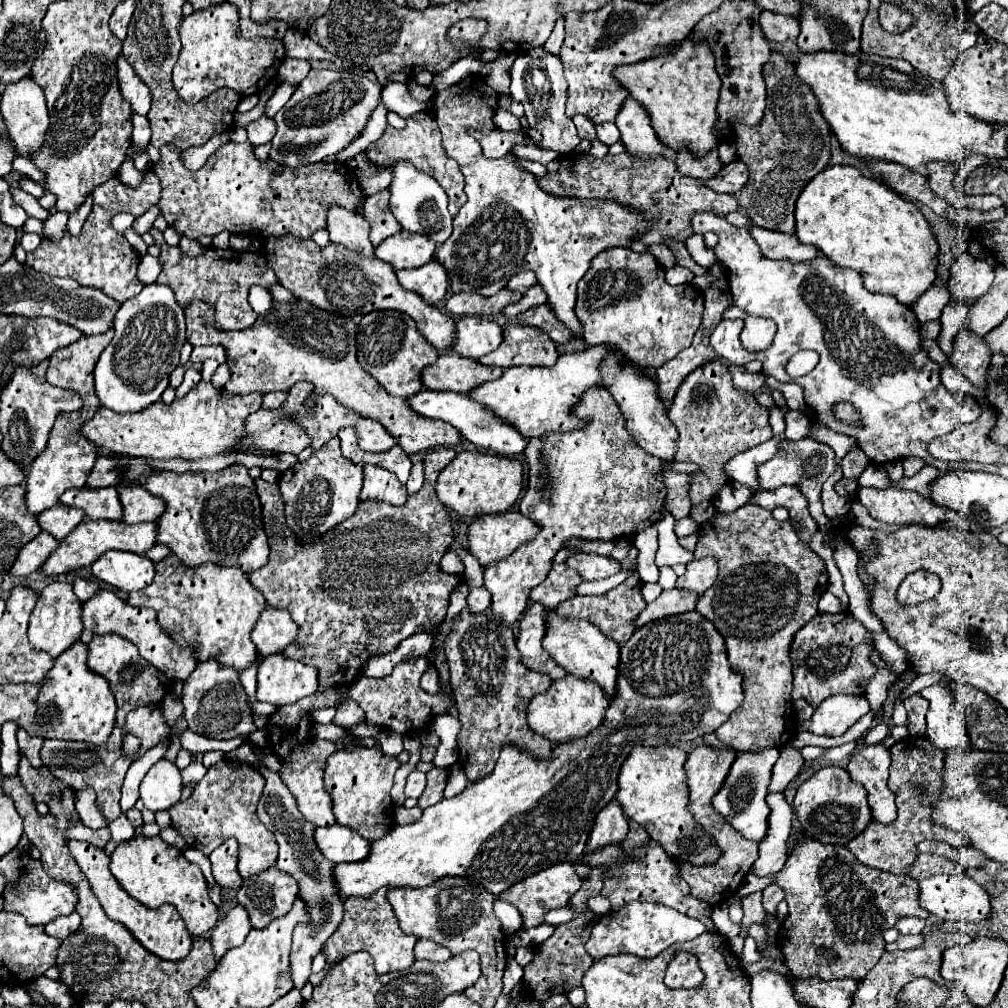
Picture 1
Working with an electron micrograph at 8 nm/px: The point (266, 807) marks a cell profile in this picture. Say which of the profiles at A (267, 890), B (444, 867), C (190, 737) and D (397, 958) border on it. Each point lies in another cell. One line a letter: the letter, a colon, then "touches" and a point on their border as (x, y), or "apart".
A: touches (289, 875)
B: touches (335, 884)
C: touches (237, 746)
D: touches (335, 928)

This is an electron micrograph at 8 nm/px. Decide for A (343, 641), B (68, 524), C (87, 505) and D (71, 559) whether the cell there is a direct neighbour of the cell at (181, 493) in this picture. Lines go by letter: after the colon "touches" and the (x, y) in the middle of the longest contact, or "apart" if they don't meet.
A: touches (263, 529)
B: apart
C: apart
D: touches (157, 531)

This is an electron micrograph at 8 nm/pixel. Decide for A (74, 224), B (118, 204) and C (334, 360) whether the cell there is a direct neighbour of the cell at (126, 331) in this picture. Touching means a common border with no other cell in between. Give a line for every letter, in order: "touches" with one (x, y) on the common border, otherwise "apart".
A: apart
B: touches (133, 296)
C: touches (185, 325)

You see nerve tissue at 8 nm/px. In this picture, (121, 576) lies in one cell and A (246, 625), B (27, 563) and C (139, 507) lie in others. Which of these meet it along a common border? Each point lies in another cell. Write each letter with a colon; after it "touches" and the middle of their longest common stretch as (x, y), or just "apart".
A: touches (146, 585)
B: apart
C: apart

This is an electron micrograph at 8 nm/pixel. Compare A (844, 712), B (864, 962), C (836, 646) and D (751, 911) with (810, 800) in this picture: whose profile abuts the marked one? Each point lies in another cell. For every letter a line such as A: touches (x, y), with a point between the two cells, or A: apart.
A: apart
B: touches (825, 843)
C: apart
D: apart

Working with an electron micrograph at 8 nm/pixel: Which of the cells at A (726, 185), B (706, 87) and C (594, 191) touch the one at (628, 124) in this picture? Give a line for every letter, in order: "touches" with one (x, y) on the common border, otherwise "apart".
A: apart
B: touches (650, 121)
C: touches (641, 160)

